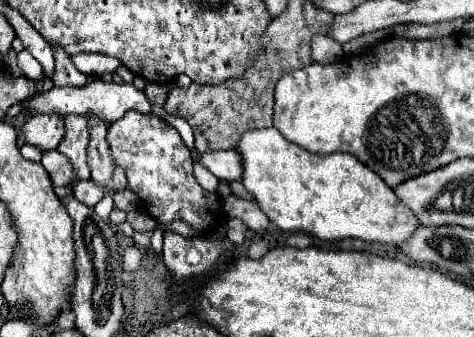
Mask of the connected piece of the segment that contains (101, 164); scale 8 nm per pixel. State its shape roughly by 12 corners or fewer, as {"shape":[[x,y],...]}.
{"shape":[[89,115],[87,161],[91,181],[107,195],[115,159],[107,143],[107,123]]}

